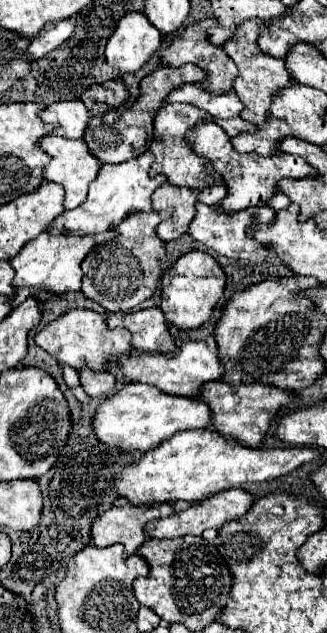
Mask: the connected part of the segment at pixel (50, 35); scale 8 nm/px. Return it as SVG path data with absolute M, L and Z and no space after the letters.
M75 17L71 19L61 19L57 23L47 23L47 27L43 27L43 31L39 31L33 39L31 39L31 45L29 45L29 55L33 59L39 59L43 57L45 53L57 49L61 43L65 43L73 31L75 31Z

